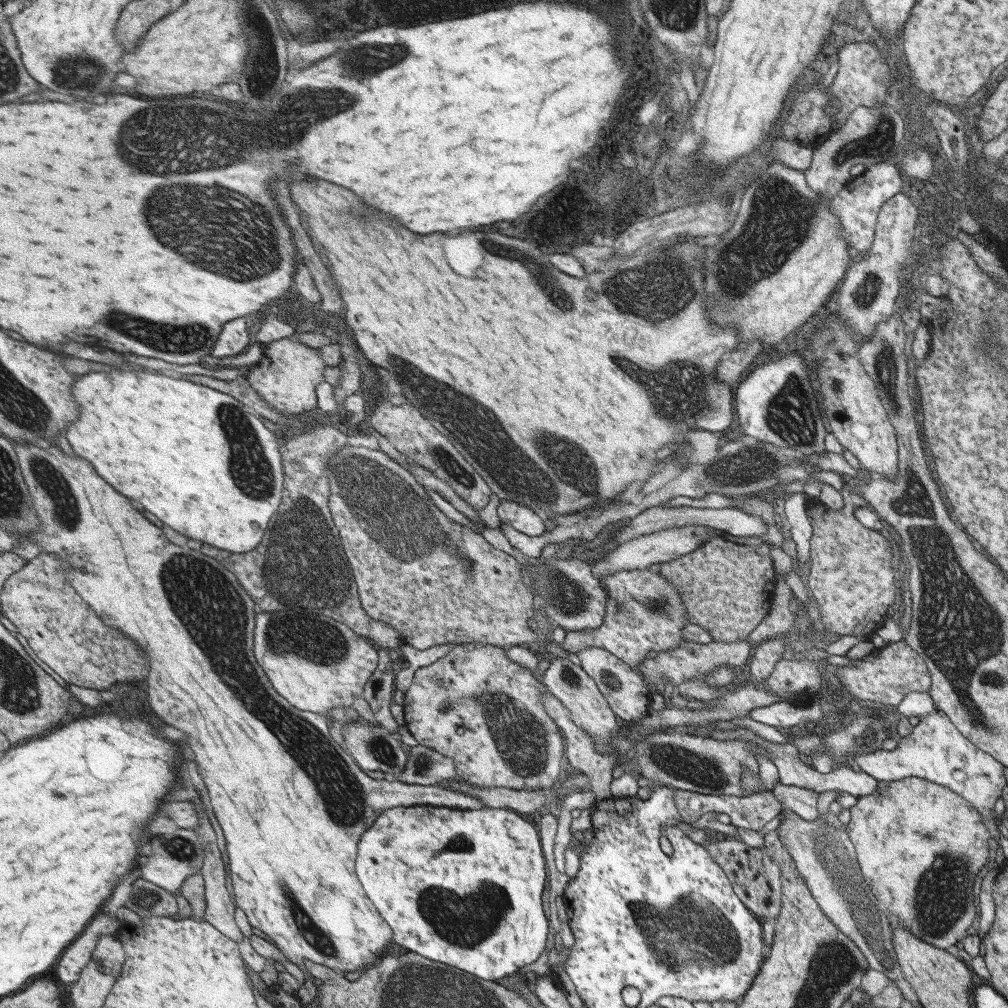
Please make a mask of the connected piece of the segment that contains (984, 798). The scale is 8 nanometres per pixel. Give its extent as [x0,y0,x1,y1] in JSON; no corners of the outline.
[846,711,1005,829]

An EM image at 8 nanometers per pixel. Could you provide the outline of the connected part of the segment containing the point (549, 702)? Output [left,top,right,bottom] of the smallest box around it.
[541,685,618,802]

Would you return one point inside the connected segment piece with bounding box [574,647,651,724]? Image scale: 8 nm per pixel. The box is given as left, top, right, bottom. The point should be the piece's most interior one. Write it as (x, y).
(628, 698)

